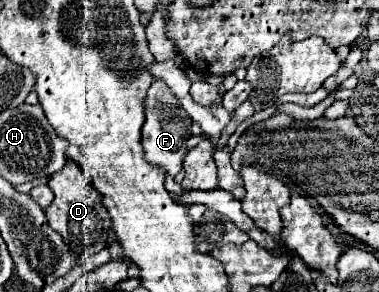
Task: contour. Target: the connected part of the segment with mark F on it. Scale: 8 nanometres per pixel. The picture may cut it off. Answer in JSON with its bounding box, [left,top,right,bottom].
[142,80,192,176]

